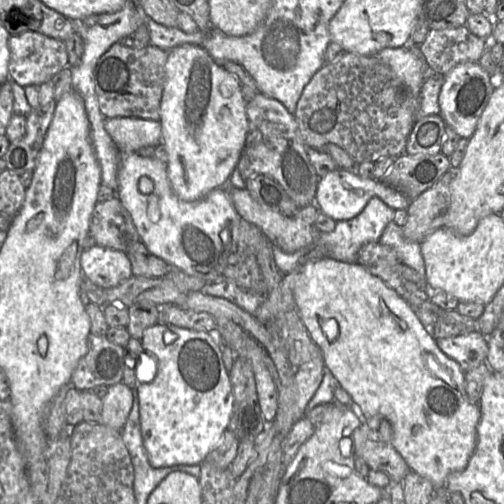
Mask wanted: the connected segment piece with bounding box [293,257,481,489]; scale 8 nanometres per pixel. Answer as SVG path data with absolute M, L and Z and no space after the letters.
M325 257L308 260L298 269L294 285L294 299L299 316L304 323L312 341L322 353L326 369L330 370L339 386L348 392L353 402L364 413L369 427L378 429L382 420L387 420L392 426L391 444L403 457L409 468L430 480L434 488L444 487L448 476L466 468L472 456L477 441L477 426L481 411L479 405L470 403L465 391L465 372L459 363L448 357L436 343L436 339L425 329L424 325L411 309L409 304L395 290L390 288L381 278L371 274L358 263L348 263Z

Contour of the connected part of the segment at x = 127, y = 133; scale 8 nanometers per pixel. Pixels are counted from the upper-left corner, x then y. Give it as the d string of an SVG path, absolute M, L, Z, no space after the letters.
M134 117L104 119L104 127L121 153L137 152L140 148L162 142L159 121Z

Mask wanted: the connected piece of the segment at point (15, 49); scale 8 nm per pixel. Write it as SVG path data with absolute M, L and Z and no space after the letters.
M27 31L10 36L8 45L10 50L9 79L14 80L19 86L40 86L45 82L50 82L55 74L68 67L68 54L66 44L63 41L35 31Z

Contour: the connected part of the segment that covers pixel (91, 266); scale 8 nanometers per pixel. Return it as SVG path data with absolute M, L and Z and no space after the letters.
M98 244L83 250L80 265L82 272L102 289L117 286L132 275L127 253Z

